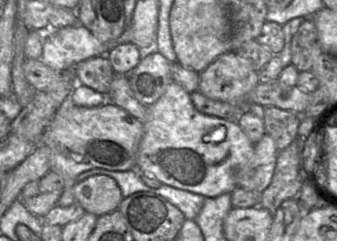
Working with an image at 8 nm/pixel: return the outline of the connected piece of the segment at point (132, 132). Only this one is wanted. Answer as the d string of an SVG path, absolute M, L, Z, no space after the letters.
M69 95L43 131L39 143L50 150L51 170L64 179L56 205L68 207L75 202L72 189L78 175L84 171L94 168L110 171L135 169L143 132L144 123L117 105L105 102L95 107L77 106L72 103Z

